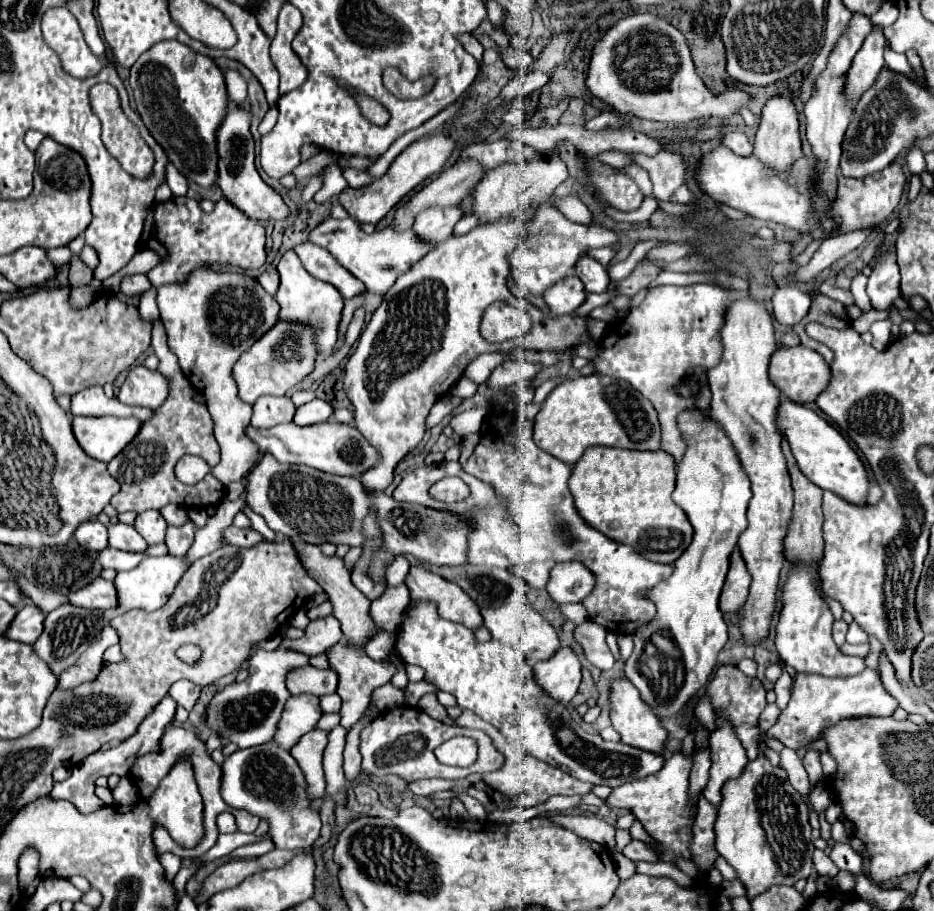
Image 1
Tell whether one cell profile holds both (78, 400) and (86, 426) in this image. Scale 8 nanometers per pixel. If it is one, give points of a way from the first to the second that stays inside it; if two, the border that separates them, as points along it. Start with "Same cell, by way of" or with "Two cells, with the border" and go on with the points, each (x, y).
Two cells, with the border (73, 416), (112, 416), (121, 418), (135, 417), (136, 419), (139, 419), (142, 422)

